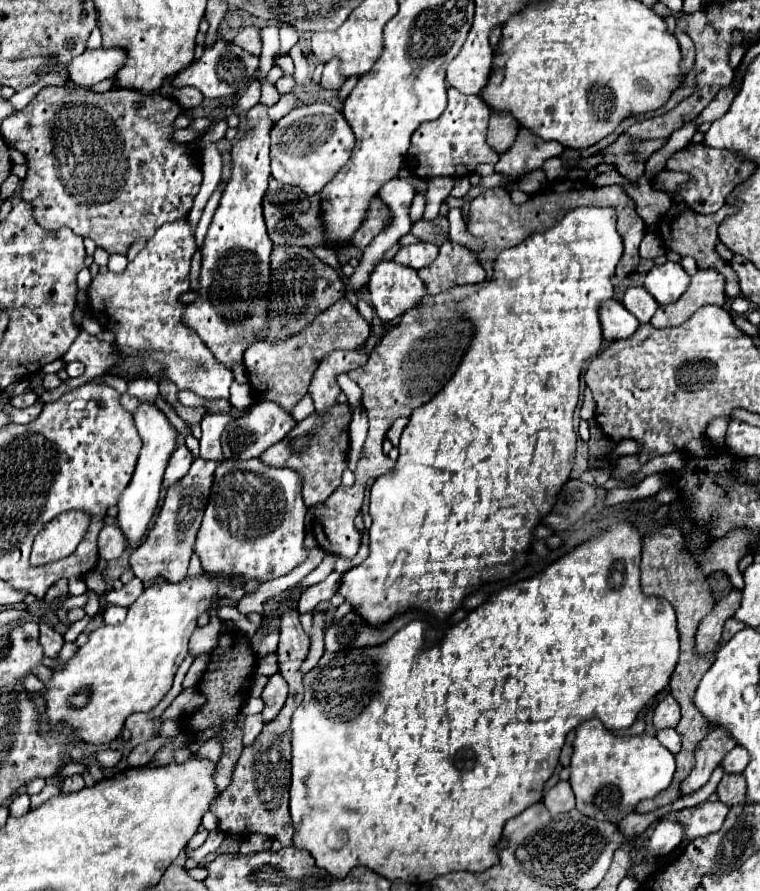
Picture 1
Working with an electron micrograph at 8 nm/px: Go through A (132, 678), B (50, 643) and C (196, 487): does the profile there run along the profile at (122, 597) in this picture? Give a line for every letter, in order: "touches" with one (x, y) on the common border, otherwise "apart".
A: touches (137, 598)
B: apart
C: touches (140, 580)

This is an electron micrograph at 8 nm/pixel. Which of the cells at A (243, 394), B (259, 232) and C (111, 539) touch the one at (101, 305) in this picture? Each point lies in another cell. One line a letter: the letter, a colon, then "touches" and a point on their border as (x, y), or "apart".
A: touches (229, 390)
B: touches (200, 338)
C: apart

